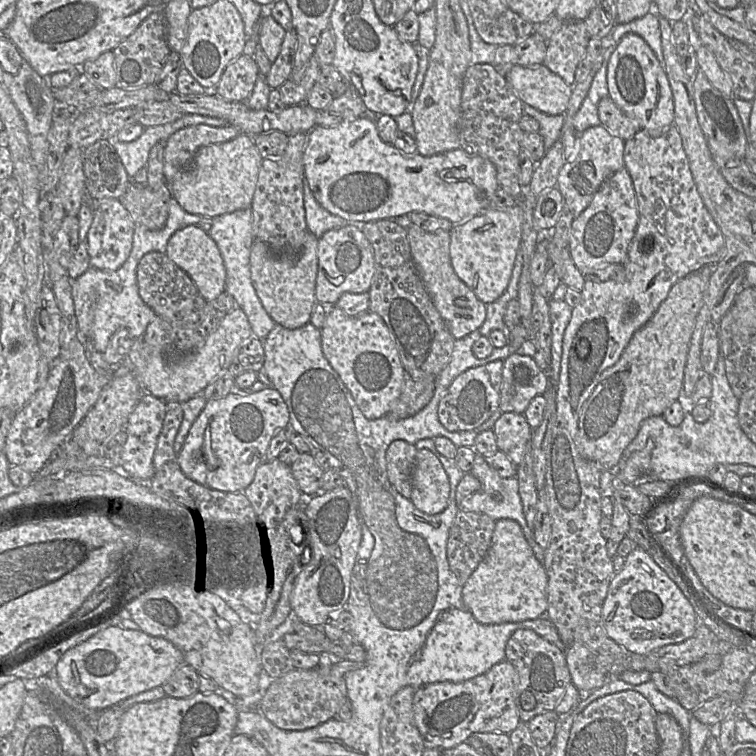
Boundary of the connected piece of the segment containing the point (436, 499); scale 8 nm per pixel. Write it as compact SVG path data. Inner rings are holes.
M427 449L417 450L410 501L421 512L435 515L447 507L449 494L449 478L440 460Z

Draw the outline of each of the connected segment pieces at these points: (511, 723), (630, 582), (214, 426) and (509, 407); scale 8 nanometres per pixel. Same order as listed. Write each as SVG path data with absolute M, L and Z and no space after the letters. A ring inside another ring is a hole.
M508 661L492 666L486 673L464 682L437 682L418 687L413 698L414 721L426 749L449 749L466 742L473 733L510 734L521 720L515 706L518 675Z
M638 546L625 557L622 569L609 585L602 623L608 637L618 645L634 654L647 655L662 646L690 638L695 632L698 616L677 584Z
M265 387L263 390L253 393L238 393L231 392L227 396L219 399L208 400L191 426L189 433L183 444L183 448L177 454L178 464L182 472L194 482L203 485L207 488L222 492L244 492L254 479L257 468L266 461L266 453L272 437L280 430L286 429L289 426L289 411L281 394L273 387Z
M513 352L503 360L502 383L500 388L499 409L504 412L523 414L531 400L543 395L548 387L546 372L542 371L533 357Z

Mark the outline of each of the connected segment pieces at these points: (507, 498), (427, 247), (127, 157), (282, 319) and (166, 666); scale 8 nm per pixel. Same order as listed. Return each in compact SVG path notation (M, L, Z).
M479 453L475 454L471 473L481 483L481 489L463 499L459 504L459 510L486 514L496 521L515 520L522 529L529 529L516 477L501 477Z
M413 223L406 230L414 265L451 335L455 339L461 339L479 330L486 318L486 304L480 301L455 273L450 261L449 232L427 232Z
M185 114L180 119L167 124L145 127L142 135L131 142L110 141L130 178L146 167L150 150L159 142L164 142L176 131L193 125L204 124L216 127L229 125L224 119L201 114Z
M308 232L301 251L294 255L275 253L270 247L255 240L250 253L251 281L263 307L273 321L287 329L300 328L309 323L315 303L318 272L318 238Z
M110 626L67 650L55 667L54 676L60 687L81 706L90 711L103 711L129 697L162 686L183 664L183 653L169 640L142 630Z

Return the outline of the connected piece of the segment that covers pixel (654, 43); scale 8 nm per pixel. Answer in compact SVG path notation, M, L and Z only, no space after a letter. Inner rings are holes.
M655 11L635 19L628 23L617 24L610 35L610 41L619 41L627 34L633 33L642 37L655 53L660 64L665 66L661 43L661 32L659 26L659 16Z

